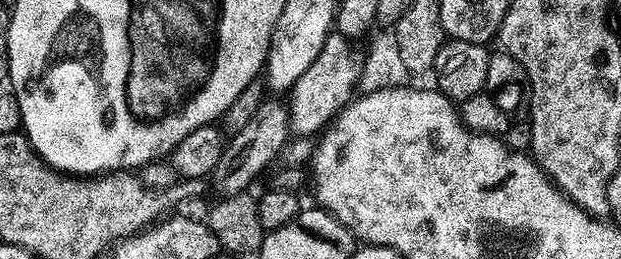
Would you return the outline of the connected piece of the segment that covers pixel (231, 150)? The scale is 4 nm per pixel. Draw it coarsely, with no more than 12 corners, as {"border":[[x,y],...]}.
{"border":[[273,98],[229,137],[213,179],[242,194],[288,144]]}

